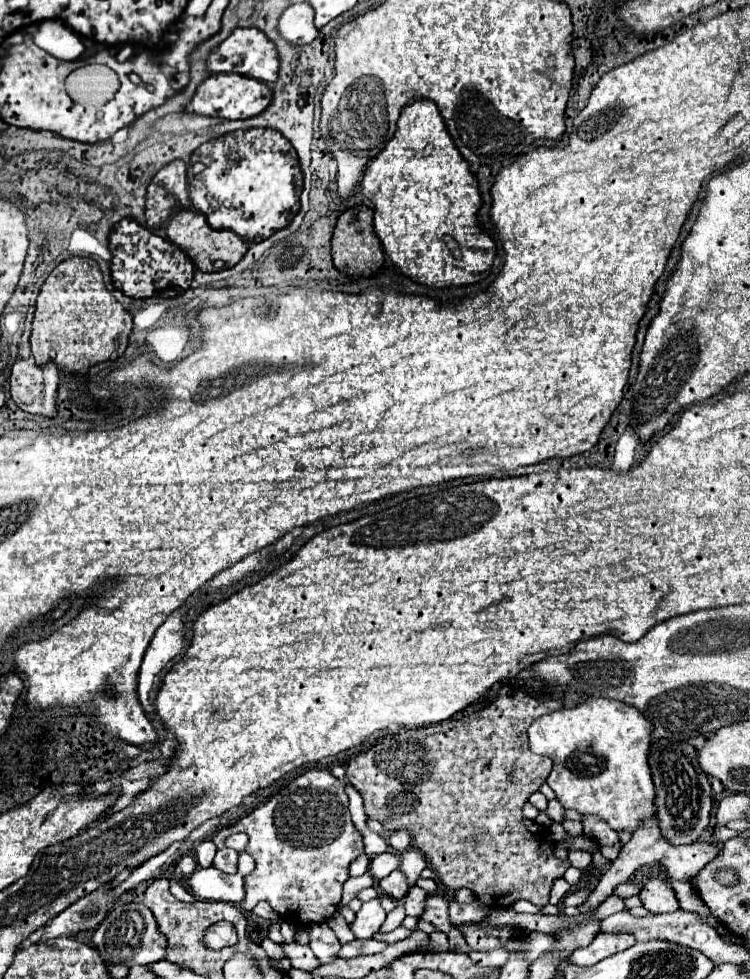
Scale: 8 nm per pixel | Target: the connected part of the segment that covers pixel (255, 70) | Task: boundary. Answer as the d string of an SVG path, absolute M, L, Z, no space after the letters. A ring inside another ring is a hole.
M236 29L226 41L220 43L208 57L208 69L214 73L240 73L246 77L254 77L264 83L272 83L278 79L280 59L274 43L258 29Z

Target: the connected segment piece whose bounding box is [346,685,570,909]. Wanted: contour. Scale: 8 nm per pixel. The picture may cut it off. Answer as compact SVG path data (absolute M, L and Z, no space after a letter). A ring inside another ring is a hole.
M503 685L498 699L488 707L472 711L462 719L434 725L424 737L412 735L410 731L386 737L366 753L356 755L346 769L346 777L362 795L368 817L378 819L388 831L408 829L412 833L414 845L426 855L430 867L448 889L458 891L466 887L490 909L508 909L520 899L544 907L552 883L566 873L570 863L554 855L550 831L546 833L546 827L522 815L528 797L540 789L552 771L550 757L536 755L528 749L526 731L534 719L556 709L562 709L560 701L538 701L523 691Z

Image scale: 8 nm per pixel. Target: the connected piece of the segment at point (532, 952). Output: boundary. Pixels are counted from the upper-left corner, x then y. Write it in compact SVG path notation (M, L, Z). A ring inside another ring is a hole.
M534 931L534 933L530 933L530 937L524 941L524 947L526 947L524 957L534 963L534 959L536 959L538 955L546 953L546 951L550 949L550 945L554 945L554 935L546 935L546 933Z

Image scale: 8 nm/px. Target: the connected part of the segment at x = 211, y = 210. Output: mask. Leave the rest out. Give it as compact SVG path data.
M246 129L226 133L214 141L204 143L190 159L188 189L192 205L206 215L212 229L228 229L238 233L244 241L260 243L272 233L290 225L300 207L302 171L292 145L274 129Z

